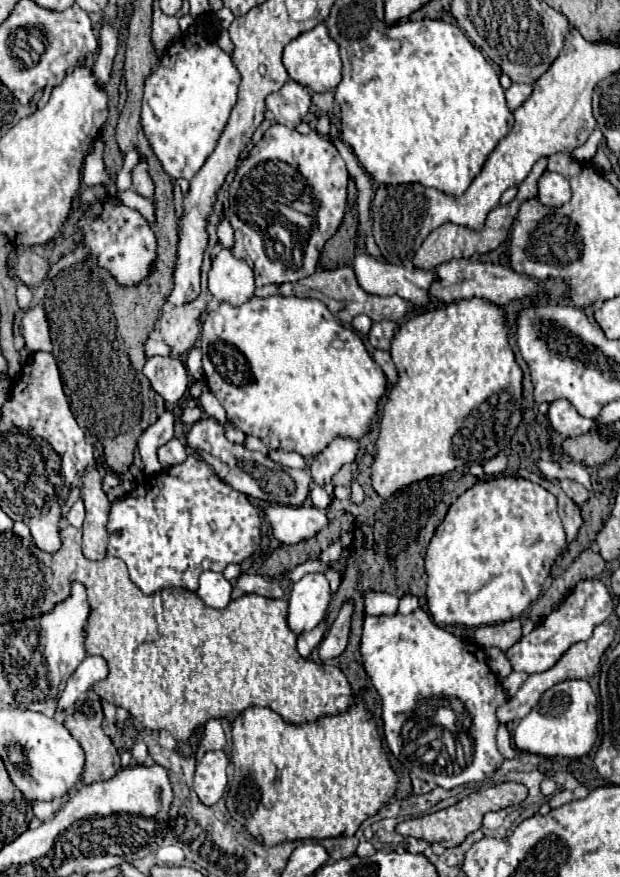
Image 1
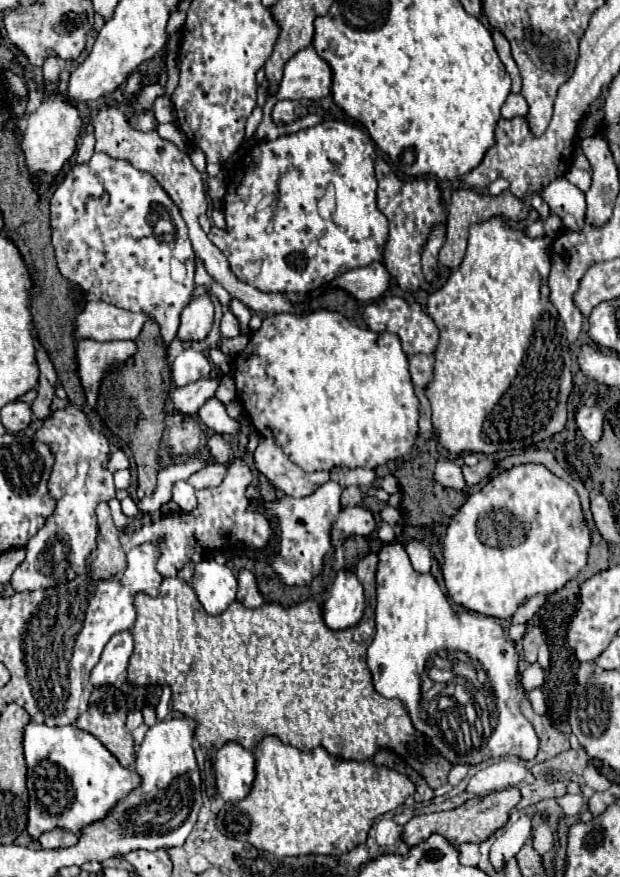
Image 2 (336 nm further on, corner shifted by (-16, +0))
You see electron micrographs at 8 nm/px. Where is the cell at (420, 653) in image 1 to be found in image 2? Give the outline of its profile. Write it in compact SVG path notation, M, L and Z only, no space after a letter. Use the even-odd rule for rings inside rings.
M386 522L378 528L378 540L382 548L378 550L376 568L376 636L368 648L368 668L372 672L376 692L384 698L402 700L418 732L424 730L424 736L436 734L436 730L442 730L440 724L430 724L428 714L420 706L420 686L426 662L438 652L466 652L482 664L488 675L498 710L498 724L484 745L464 754L462 762L478 764L506 754L532 760L538 752L538 736L518 706L518 652L500 620L470 610L456 612L442 594L434 576L430 572L420 574L412 568L404 544L396 540L392 526Z

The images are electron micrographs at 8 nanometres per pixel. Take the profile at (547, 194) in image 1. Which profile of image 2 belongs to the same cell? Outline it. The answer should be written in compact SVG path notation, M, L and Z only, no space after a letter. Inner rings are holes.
M564 176L552 180L544 188L544 202L550 206L550 212L562 220L566 230L580 230L580 226L584 226L584 192L570 184Z

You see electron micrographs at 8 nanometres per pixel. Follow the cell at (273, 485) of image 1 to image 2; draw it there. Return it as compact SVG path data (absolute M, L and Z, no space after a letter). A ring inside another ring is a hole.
M260 438L254 450L254 464L278 490L294 498L308 496L330 480L328 472L304 472L292 464L280 446L276 446L274 438Z

